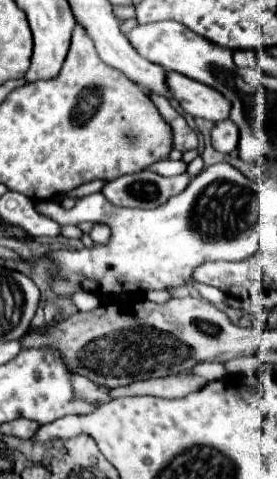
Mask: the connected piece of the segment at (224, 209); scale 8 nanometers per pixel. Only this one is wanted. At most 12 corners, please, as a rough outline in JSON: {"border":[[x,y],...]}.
{"border":[[204,169],[154,209],[92,193],[64,225],[108,245],[54,251],[52,289],[116,293],[184,285],[204,261],[258,251],[254,183]]}

